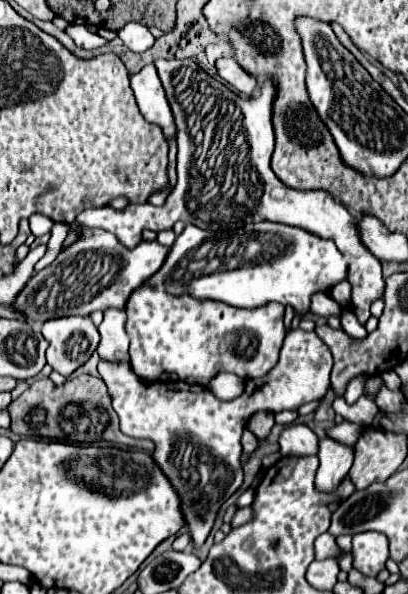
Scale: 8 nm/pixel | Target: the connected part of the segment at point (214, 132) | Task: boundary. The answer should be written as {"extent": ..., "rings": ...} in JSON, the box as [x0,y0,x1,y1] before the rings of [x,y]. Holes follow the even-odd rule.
{"extent":[76,59,384,323],"rings":[[[158,59],[154,65],[156,65],[156,69],[158,69],[158,77],[160,77],[160,81],[162,81],[162,85],[164,85],[166,99],[168,99],[168,103],[170,103],[170,107],[172,107],[174,121],[176,121],[176,127],[178,127],[178,183],[176,183],[176,187],[174,187],[172,193],[168,195],[168,201],[166,201],[162,207],[148,207],[148,203],[130,203],[130,205],[124,207],[124,209],[114,209],[114,207],[108,207],[108,205],[106,205],[106,207],[98,207],[98,209],[84,209],[84,211],[80,213],[80,217],[76,217],[76,223],[78,223],[82,229],[104,229],[104,231],[116,235],[116,239],[118,239],[126,249],[132,249],[134,245],[140,243],[144,229],[150,229],[150,231],[172,229],[172,225],[174,225],[176,221],[180,221],[180,219],[186,219],[186,223],[192,223],[192,225],[196,225],[196,227],[200,227],[200,229],[206,229],[206,231],[232,231],[232,229],[238,229],[238,227],[244,227],[244,225],[250,225],[250,223],[260,223],[260,221],[274,221],[274,223],[284,223],[284,225],[290,225],[290,227],[300,227],[300,229],[304,229],[304,231],[308,231],[308,233],[314,233],[314,235],[320,237],[320,239],[332,239],[332,241],[336,243],[336,247],[344,253],[344,257],[346,257],[346,261],[348,261],[348,277],[346,277],[346,279],[348,279],[348,283],[352,285],[352,301],[350,301],[350,307],[352,307],[352,311],[356,313],[358,321],[360,321],[360,323],[366,323],[368,317],[370,317],[368,309],[370,309],[372,301],[380,299],[382,293],[384,293],[384,279],[382,279],[380,261],[368,251],[368,247],[366,247],[366,245],[362,243],[362,239],[360,239],[360,231],[358,231],[358,221],[356,221],[356,217],[352,217],[344,205],[336,203],[336,201],[334,201],[328,193],[324,193],[324,191],[294,191],[294,189],[288,189],[288,187],[272,173],[272,169],[270,169],[270,157],[272,157],[272,149],[274,149],[272,103],[274,103],[274,99],[276,99],[276,95],[278,95],[278,85],[276,85],[276,81],[274,81],[272,77],[266,77],[258,95],[252,95],[252,97],[248,97],[248,99],[236,99],[228,87],[224,87],[224,85],[218,83],[214,77],[210,77],[208,73],[204,73],[202,67],[200,67],[194,59]],[[230,99],[232,99],[232,101],[236,99],[234,105],[240,105],[238,109],[242,111],[242,117],[244,117],[244,131],[240,131],[240,133],[232,133],[232,131],[230,131],[230,115],[228,115],[228,113],[230,113]]]}

